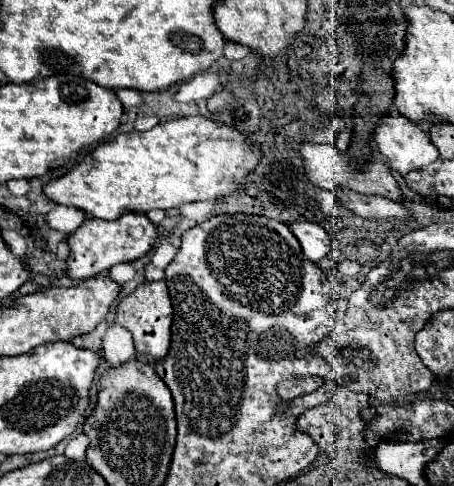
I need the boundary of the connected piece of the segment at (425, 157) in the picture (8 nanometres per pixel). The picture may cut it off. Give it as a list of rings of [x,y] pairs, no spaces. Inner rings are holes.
[[[402,115],[382,117],[374,129],[374,141],[380,153],[392,161],[392,169],[402,175],[438,159],[438,149],[428,133]]]

